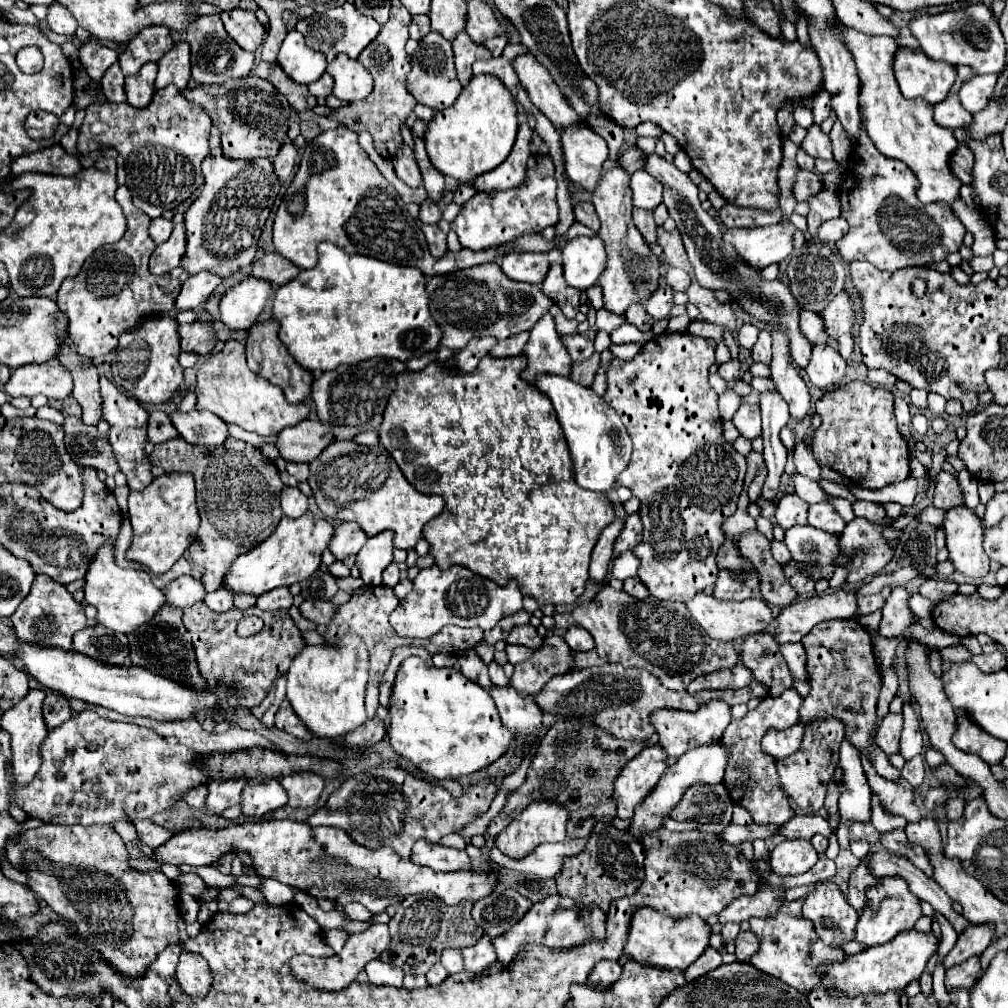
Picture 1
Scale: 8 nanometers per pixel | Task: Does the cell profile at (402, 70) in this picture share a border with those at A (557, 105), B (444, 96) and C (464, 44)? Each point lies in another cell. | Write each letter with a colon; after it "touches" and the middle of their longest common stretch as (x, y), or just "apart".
A: apart
B: touches (406, 82)
C: apart

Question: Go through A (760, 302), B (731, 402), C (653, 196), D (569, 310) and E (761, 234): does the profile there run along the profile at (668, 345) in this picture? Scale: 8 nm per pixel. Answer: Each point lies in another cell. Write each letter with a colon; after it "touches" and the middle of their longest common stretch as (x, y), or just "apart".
A: apart
B: touches (718, 409)
C: apart
D: apart
E: apart

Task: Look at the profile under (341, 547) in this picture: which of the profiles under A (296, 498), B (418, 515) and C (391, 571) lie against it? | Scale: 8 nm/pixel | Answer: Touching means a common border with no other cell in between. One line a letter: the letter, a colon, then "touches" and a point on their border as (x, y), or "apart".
A: apart
B: touches (357, 526)
C: apart

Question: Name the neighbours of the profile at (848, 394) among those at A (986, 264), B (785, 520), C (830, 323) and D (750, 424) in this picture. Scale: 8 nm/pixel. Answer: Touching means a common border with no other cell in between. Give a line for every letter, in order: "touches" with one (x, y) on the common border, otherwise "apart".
A: apart
B: apart
C: apart
D: apart

